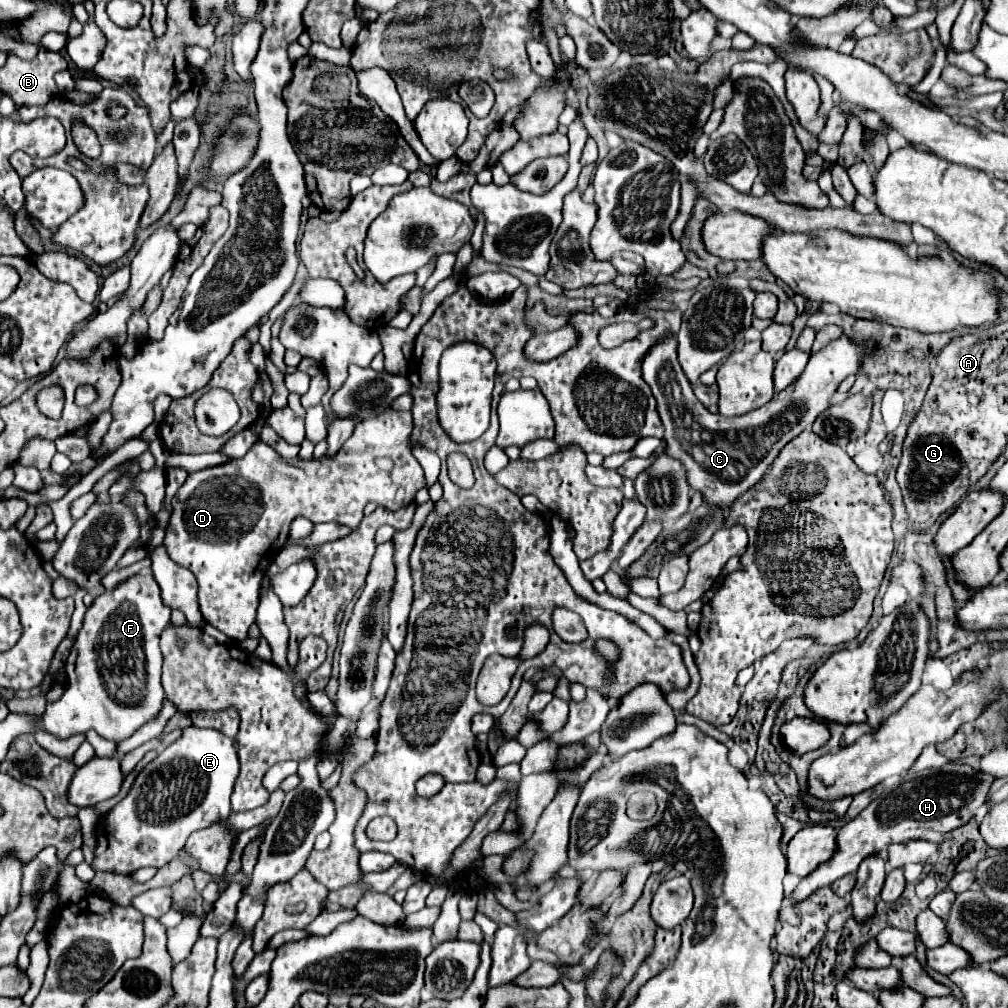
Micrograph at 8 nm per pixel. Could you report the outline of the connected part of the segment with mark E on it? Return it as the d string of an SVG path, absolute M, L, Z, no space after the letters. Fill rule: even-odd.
M182 728L182 736L136 774L128 796L102 818L98 834L106 846L98 844L94 850L92 868L126 876L144 866L162 868L178 856L192 832L230 816L230 794L238 772L240 762L232 738L214 728Z

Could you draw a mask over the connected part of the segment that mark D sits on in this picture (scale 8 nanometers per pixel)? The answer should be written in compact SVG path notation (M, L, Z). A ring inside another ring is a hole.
M388 410L386 414L378 414L378 418L368 418L366 422L358 422L352 436L346 440L346 444L342 446L342 450L338 452L338 456L334 458L322 458L322 460L300 460L300 458L282 458L276 450L272 450L268 444L264 444L262 440L258 440L244 458L240 460L230 460L226 464L220 464L220 466L212 466L212 468L204 468L204 470L198 470L198 472L192 472L188 474L186 482L182 484L182 488L178 490L178 496L172 498L172 516L170 516L170 522L168 522L168 528L166 528L166 538L164 538L164 546L170 554L170 558L178 564L182 564L184 568L188 568L196 580L198 580L198 586L200 586L200 592L198 592L198 598L200 598L200 610L202 610L202 616L208 624L212 624L214 628L218 628L220 632L224 632L228 638L232 640L244 640L248 638L248 628L254 624L256 620L256 608L260 604L260 584L262 584L262 578L264 578L264 572L266 568L274 562L274 556L278 554L278 548L282 548L288 540L288 530L290 530L290 524L294 518L298 516L306 516L308 520L312 520L314 524L318 522L340 522L340 524L346 524L350 526L352 530L358 528L360 520L362 520L362 510L368 502L374 502L374 504L380 504L388 510L398 510L398 508L404 508L408 506L410 502L414 502L416 498L416 492L420 488L426 486L426 480L424 480L424 472L422 472L422 466L418 464L418 460L412 456L412 450L410 450L410 442L408 442L408 436L410 436L410 430L412 430L412 412L410 410L404 410L404 412L396 412L396 410Z

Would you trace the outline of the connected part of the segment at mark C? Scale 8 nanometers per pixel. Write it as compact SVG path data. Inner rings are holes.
M840 336L838 340L830 342L826 348L822 348L820 352L810 356L808 366L802 372L802 378L798 378L798 382L794 386L790 386L790 390L778 392L768 404L764 404L762 408L758 408L754 412L748 412L748 414L742 414L742 416L734 416L734 418L722 418L718 414L708 412L698 402L698 398L694 396L692 386L686 380L686 376L682 374L682 368L678 364L676 346L678 346L676 338L662 338L662 342L658 342L658 346L654 346L654 350L650 350L650 354L646 354L646 358L642 362L642 372L644 372L642 376L652 388L652 394L654 394L654 398L658 402L660 418L662 418L664 428L666 428L666 434L664 434L666 450L664 452L670 458L676 458L676 460L682 462L690 488L702 492L704 504L708 504L712 508L722 508L722 510L730 508L730 504L740 494L750 490L762 478L762 474L766 472L770 462L774 462L774 458L782 450L782 446L786 446L794 436L798 436L800 432L804 432L806 428L812 426L812 422L818 418L818 414L822 414L830 406L830 398L836 392L838 384L846 376L858 374L862 360L872 350L872 348L866 348L866 346L850 344L850 340L846 336Z

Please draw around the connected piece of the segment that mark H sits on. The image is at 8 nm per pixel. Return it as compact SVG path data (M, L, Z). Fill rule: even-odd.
M948 762L942 768L910 774L900 780L898 786L886 788L868 808L864 808L854 820L840 828L836 836L836 852L832 854L832 858L822 862L812 874L800 880L800 884L792 892L790 902L804 902L816 890L830 886L834 880L850 872L856 872L866 854L876 854L892 842L906 842L918 838L924 830L930 828L938 832L952 832L964 826L974 816L974 810L984 804L992 780L994 778L990 774L974 770L966 764Z

